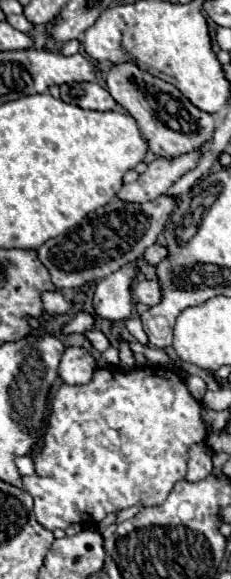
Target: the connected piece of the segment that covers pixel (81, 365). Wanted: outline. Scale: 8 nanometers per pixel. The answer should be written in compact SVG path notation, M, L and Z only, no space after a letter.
M67 347L59 363L59 375L69 385L85 385L97 369L95 357L83 347Z

